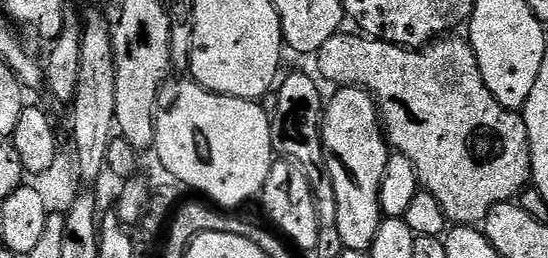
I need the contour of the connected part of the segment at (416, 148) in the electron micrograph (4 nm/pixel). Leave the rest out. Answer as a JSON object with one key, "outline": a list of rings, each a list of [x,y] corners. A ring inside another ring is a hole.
{"outline":[[[339,32],[334,34],[318,49],[316,61],[318,61],[319,72],[322,73],[328,81],[338,82],[334,84],[337,84],[339,87],[356,85],[362,87],[364,90],[369,90],[370,93],[373,94],[374,99],[378,102],[380,107],[384,129],[391,147],[393,147],[397,153],[408,156],[408,160],[412,160],[412,164],[418,173],[421,189],[427,190],[429,194],[436,196],[436,200],[440,200],[440,208],[444,208],[446,217],[451,223],[459,226],[474,226],[475,224],[485,223],[488,212],[496,204],[517,199],[519,194],[531,185],[528,128],[524,124],[524,120],[519,111],[504,108],[496,100],[496,96],[492,96],[492,92],[488,92],[488,88],[484,84],[484,76],[480,76],[480,64],[476,64],[476,52],[465,37],[454,38],[458,36],[443,36],[431,42],[428,46],[407,48],[404,46],[397,46],[391,42],[382,42],[379,38],[363,36],[358,32],[353,32],[354,34],[346,33],[347,32]]]}

